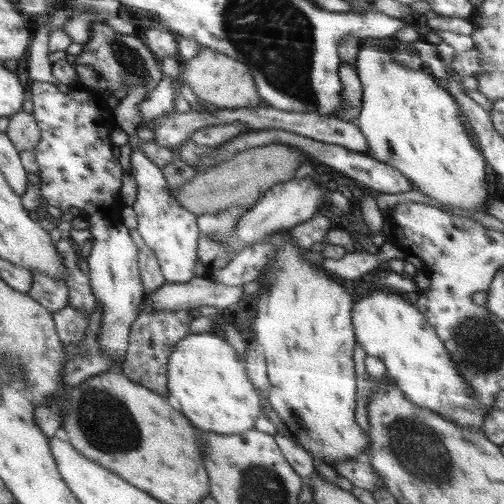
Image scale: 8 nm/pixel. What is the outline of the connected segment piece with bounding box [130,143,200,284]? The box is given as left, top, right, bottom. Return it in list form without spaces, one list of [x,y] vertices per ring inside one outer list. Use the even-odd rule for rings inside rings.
[[[141,143],[137,149],[131,146],[130,149],[130,172],[134,175],[137,184],[136,202],[132,205],[137,215],[137,231],[144,239],[146,246],[156,255],[166,283],[190,282],[197,276],[194,269],[200,235],[198,217],[172,197],[162,169],[154,165],[146,153],[142,153]]]

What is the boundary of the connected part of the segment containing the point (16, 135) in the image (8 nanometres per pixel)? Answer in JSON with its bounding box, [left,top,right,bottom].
[6,111,41,152]

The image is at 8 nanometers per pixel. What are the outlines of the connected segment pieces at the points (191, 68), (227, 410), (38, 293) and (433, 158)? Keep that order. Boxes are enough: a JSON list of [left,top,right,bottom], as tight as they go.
[[181,46,262,108],[167,331,263,434],[28,270,69,313],[354,37,492,212]]

